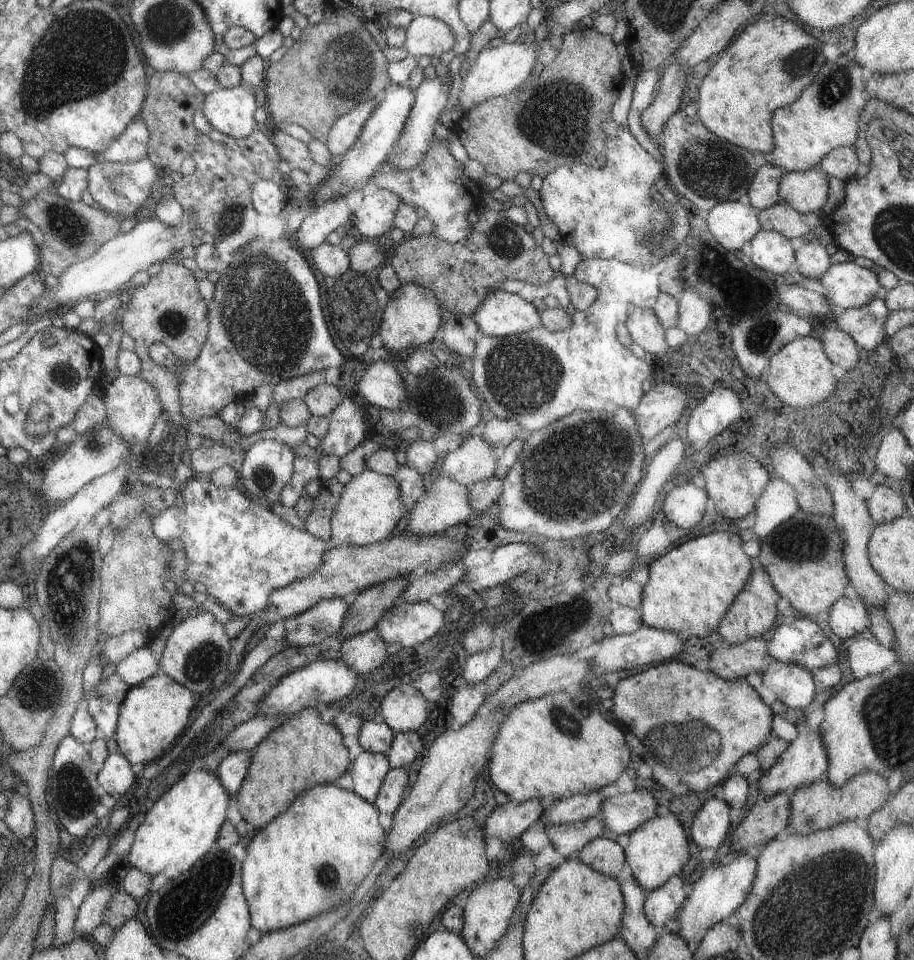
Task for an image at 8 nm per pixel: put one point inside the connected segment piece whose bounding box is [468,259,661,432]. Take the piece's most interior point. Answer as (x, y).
(536, 377)

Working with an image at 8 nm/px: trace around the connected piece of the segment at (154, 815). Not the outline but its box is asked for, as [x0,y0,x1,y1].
[127,751,251,879]

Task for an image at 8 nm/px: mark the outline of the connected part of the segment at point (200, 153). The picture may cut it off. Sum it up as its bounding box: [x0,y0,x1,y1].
[171,129,288,256]

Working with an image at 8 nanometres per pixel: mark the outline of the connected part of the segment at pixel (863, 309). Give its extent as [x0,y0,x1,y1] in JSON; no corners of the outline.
[835,295,889,351]

